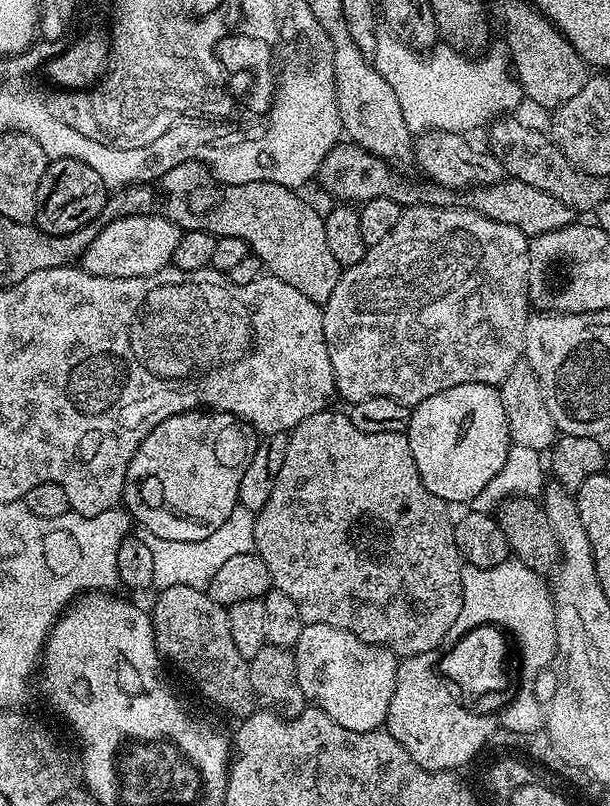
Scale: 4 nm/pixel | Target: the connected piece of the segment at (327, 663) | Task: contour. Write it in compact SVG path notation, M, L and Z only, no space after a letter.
M305 624L302 638L298 638L295 649L298 666L298 686L302 686L305 701L322 709L338 726L355 732L377 731L387 721L390 698L394 698L396 665L398 658L389 648L379 648L377 644L367 644L341 628L325 624Z

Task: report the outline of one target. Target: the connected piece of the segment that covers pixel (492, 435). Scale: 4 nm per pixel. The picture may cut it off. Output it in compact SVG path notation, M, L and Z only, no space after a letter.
M463 384L450 386L450 390L442 390L442 394L426 398L412 408L406 435L426 490L442 498L449 506L467 505L502 470L508 453L508 423L499 387L491 384Z

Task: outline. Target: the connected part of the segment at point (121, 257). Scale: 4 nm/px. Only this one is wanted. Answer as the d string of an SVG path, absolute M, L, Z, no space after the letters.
M120 216L90 242L82 257L82 267L95 276L149 276L171 265L174 246L178 246L181 235L177 224L161 216Z

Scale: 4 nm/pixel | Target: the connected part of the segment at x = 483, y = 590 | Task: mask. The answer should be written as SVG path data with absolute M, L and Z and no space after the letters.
M510 558L498 566L479 568L473 564L464 564L460 570L462 578L462 610L448 631L448 640L460 640L468 632L475 632L481 626L501 624L512 631L516 644L520 647L520 664L524 667L524 676L536 680L540 671L548 663L557 659L556 623L552 594L545 577L530 570L521 560Z

